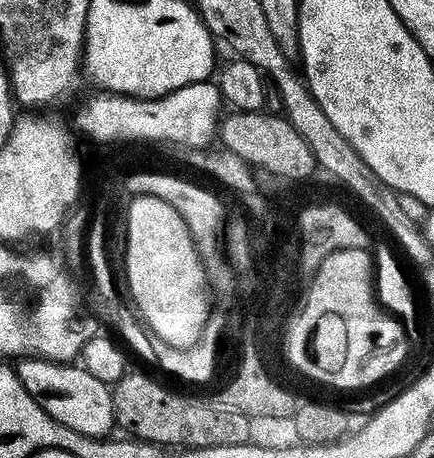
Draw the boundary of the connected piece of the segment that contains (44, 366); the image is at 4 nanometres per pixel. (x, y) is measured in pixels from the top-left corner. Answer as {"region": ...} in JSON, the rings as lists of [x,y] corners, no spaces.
{"region":[[[23,357],[18,360],[17,370],[25,389],[37,400],[61,425],[77,429],[77,433],[94,439],[102,439],[112,434],[111,427],[116,426],[113,409],[112,388],[106,383],[97,381],[82,365],[70,363],[53,363],[50,359]]]}

